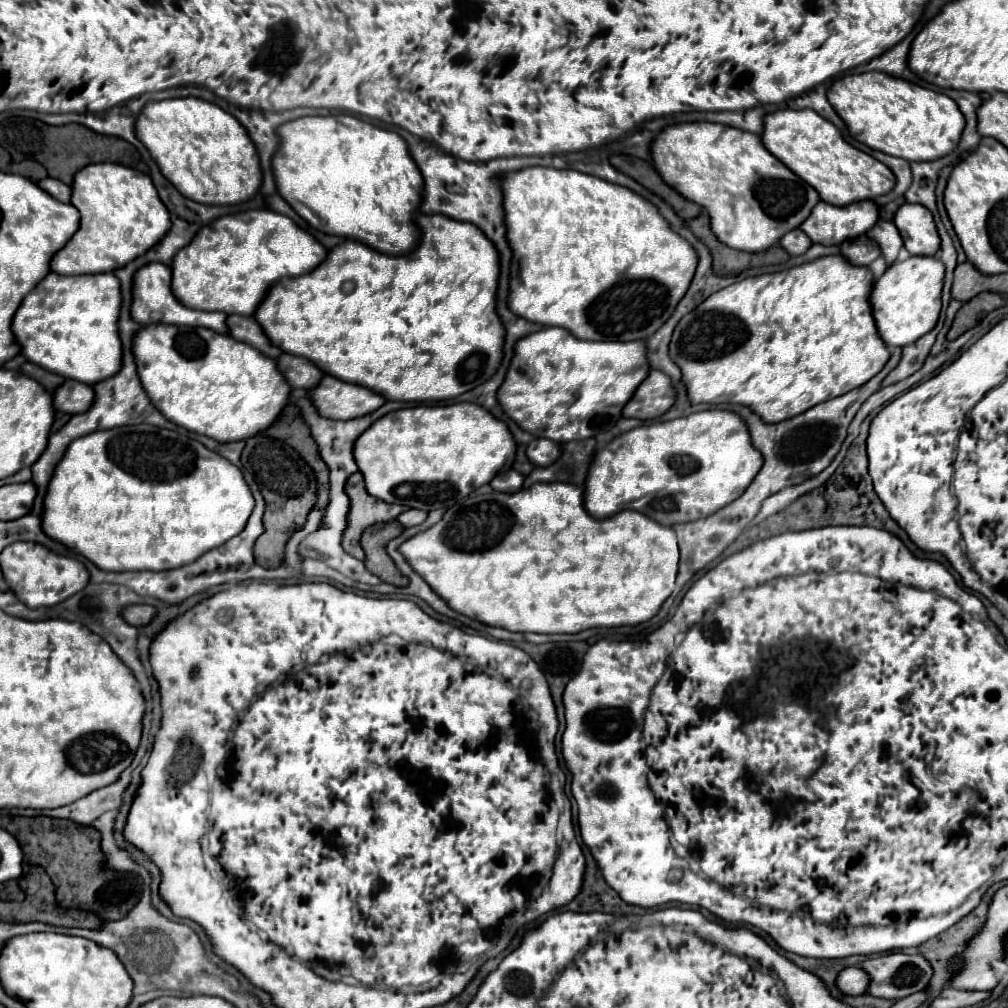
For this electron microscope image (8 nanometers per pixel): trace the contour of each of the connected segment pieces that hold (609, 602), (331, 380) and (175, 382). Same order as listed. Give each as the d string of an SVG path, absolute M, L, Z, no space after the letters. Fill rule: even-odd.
M535 483L529 489L521 489L517 493L489 493L489 495L475 495L463 499L459 505L451 507L443 519L433 525L431 529L417 533L409 541L401 545L401 553L413 565L413 569L425 577L425 581L437 591L439 597L445 597L447 605L451 605L455 611L469 615L471 619L477 619L481 623L503 627L509 631L521 631L521 633L579 633L583 629L593 627L633 627L639 623L645 623L653 619L665 599L675 589L675 575L677 575L677 563L679 563L679 547L677 547L677 535L671 527L657 525L651 517L645 517L637 511L621 511L609 519L597 521L589 517L589 513L583 507L583 489L573 483Z
M325 375L309 395L323 417L341 421L347 421L349 417L363 417L365 413L373 413L373 409L385 405L385 397L329 375Z
M149 325L137 331L133 339L133 353L137 361L137 373L153 405L175 425L199 435L207 435L219 443L247 441L249 437L267 431L267 427L281 417L289 403L291 387L285 385L285 377L277 373L277 365L273 365L269 357L229 335L213 333L213 329L187 325Z

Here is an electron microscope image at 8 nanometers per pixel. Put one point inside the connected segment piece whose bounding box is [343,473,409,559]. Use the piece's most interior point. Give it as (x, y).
(365, 510)

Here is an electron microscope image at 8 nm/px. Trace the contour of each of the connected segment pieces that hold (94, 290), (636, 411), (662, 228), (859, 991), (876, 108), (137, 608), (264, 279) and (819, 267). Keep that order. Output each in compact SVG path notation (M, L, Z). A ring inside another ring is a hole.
M49 273L37 289L33 289L17 309L13 317L13 333L21 345L21 353L47 371L53 371L65 379L75 379L87 385L105 381L105 377L115 377L121 369L123 347L119 339L119 313L121 313L121 283L113 273L99 275L77 275L65 277Z
M651 369L649 377L641 383L635 397L625 405L623 415L641 421L653 421L667 413L675 405L675 401L677 393L671 379L665 373Z
M527 167L527 169L513 171L513 173L505 175L503 181L505 181L503 183L503 191L505 191L503 209L505 209L505 221L507 221L507 239L509 239L515 255L521 263L521 271L518 264L511 265L509 309L513 313L517 313L517 315L521 315L521 317L525 317L533 323L565 327L575 337L587 339L587 341L637 341L637 339L647 339L669 319L669 315L673 315L673 309L677 307L683 293L689 289L689 285L693 281L693 275L695 275L695 269L697 269L697 253L693 253L693 247L681 235L677 235L671 229L669 221L659 213L659 209L651 201L643 199L641 195L637 195L635 191L631 191L623 185L615 185L615 183L603 181L599 177L585 175L585 173L571 171L571 169Z
M847 967L839 973L837 987L847 995L863 995L869 987L869 977L861 967Z
M879 71L837 79L827 99L857 141L907 161L935 161L949 155L965 129L965 115L951 97Z
M131 605L129 609L123 611L125 621L131 621L131 625L135 627L147 625L155 615L157 615L157 609L151 605Z
M251 209L225 215L203 227L197 237L173 259L175 297L191 309L221 311L249 317L265 299L271 285L285 277L311 273L327 259L327 249L289 217L269 209Z
M827 255L827 257L819 257L811 263L805 263L805 265L789 269L789 271L749 277L749 279L743 279L735 285L729 285L729 287L713 293L707 301L701 303L701 307L687 313L679 321L679 325L673 331L673 339L671 339L671 347L669 347L671 359L681 367L683 381L689 389L691 403L715 403L715 405L717 403L743 403L743 405L751 407L757 415L761 415L765 419L765 423L779 423L779 421L795 417L795 415L799 415L827 399L835 399L843 393L849 393L849 391L865 385L865 381L875 377L891 357L889 349L885 347L885 343L881 341L881 337L877 333L873 313L871 313L869 295L871 295L873 281L875 281L875 277L867 267L849 265L849 261L845 261L845 257L841 257L841 255Z

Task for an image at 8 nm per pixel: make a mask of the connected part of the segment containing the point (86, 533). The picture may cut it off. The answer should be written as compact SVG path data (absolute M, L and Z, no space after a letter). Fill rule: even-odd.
M127 425L127 427L109 429L109 431L89 433L85 437L75 439L69 445L69 449L63 455L61 463L55 467L53 479L49 483L49 491L45 495L43 527L45 527L45 533L49 537L53 537L55 541L71 547L73 551L77 551L79 555L89 559L99 569L105 569L105 571L167 571L167 569L183 567L187 563L197 561L197 557L205 555L209 549L215 549L217 545L223 545L225 541L229 541L231 537L241 533L241 529L245 529L245 525L249 521L253 505L255 505L255 499L253 499L239 467L235 467L233 463L223 459L219 453L209 451L197 439L191 439L191 437L181 435L177 431L159 429L159 427L153 427L153 425Z

